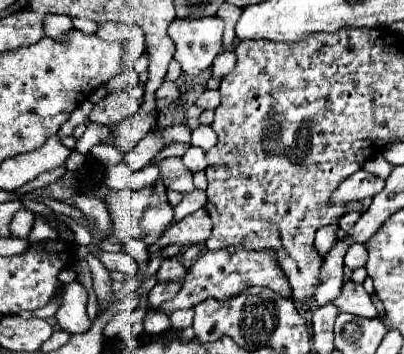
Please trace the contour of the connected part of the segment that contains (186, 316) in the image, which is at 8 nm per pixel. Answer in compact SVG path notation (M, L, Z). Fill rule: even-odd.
M185 309L185 311L173 311L169 315L171 319L171 329L173 331L183 331L187 327L191 327L193 323L193 309Z

